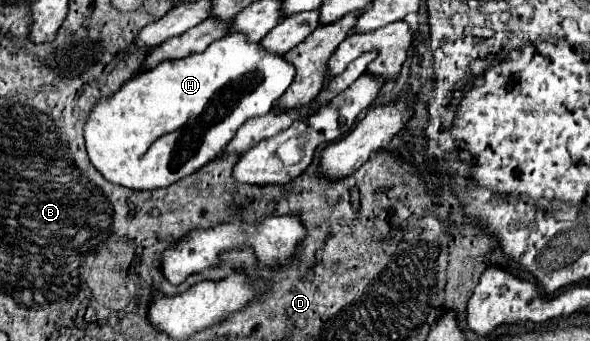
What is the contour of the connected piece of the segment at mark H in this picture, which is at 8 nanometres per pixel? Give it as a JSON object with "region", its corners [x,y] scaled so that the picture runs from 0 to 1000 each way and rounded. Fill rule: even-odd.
{"region":[[[390,94],[369,123],[359,123],[346,152],[329,152],[312,170],[278,176],[251,211],[237,211],[210,240],[190,282],[169,287],[142,364],[142,411],[156,487],[190,540],[220,557],[264,557],[322,516],[376,452],[400,381],[424,340],[447,340],[461,305],[488,264],[498,229],[498,199],[481,164],[454,152],[441,123],[424,123],[410,94]]]}

